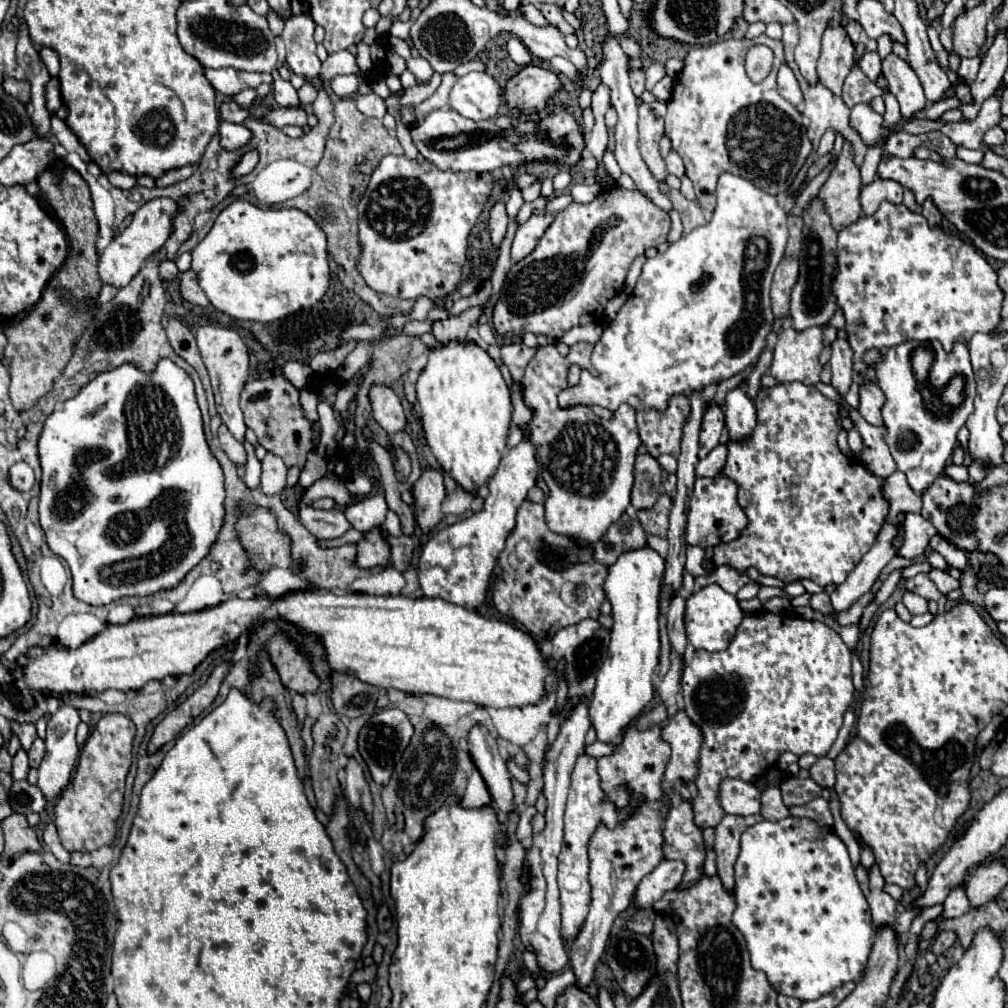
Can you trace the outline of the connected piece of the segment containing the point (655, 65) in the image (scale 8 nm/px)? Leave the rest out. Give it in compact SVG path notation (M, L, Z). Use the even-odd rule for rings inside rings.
M652 62L646 68L646 90L652 90L656 82L660 82L666 76L666 66L664 62Z

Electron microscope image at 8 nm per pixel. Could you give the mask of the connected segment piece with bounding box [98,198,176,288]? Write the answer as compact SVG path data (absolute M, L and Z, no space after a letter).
M168 198L150 200L142 208L138 208L134 212L128 228L124 228L120 234L116 234L116 238L106 246L106 250L98 258L98 276L100 276L102 284L110 284L114 288L126 286L138 274L142 262L164 246L164 242L168 240L170 230L172 230L174 214L176 214L176 204L174 204L174 200L168 200Z

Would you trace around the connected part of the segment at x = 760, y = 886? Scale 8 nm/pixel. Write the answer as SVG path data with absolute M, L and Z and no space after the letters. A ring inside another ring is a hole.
M762 820L742 834L740 856L736 860L736 910L732 922L740 928L756 970L766 972L770 984L786 996L816 1000L844 982L860 978L874 944L868 902L856 882L848 850L832 828L822 828L812 820Z

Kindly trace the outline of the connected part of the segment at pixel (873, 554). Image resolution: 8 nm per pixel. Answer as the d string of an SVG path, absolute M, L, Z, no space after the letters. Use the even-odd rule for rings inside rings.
M886 520L882 524L872 548L864 554L860 564L848 574L846 582L840 584L832 592L830 598L832 598L832 606L836 612L850 608L850 604L854 604L864 592L870 590L870 586L878 578L880 570L896 556L896 550L894 550L896 536L898 536L898 524L892 524Z

